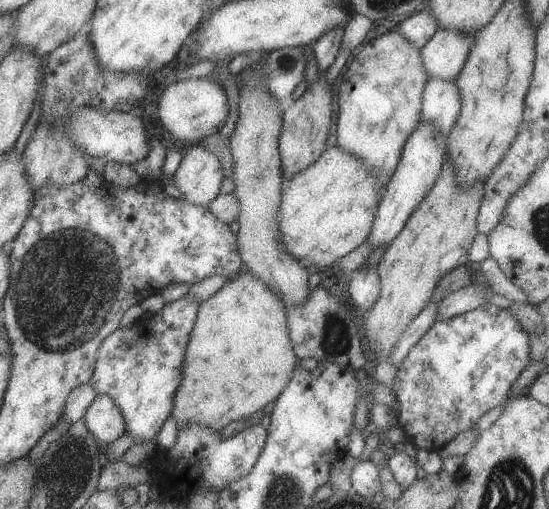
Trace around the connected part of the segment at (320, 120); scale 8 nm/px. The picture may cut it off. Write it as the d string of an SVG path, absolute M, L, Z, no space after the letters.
M319 72L318 81L308 88L300 99L282 111L283 126L279 137L279 156L284 185L292 176L318 161L327 148L326 140L332 125L332 92L331 86L327 87L324 82L325 75L326 72Z

